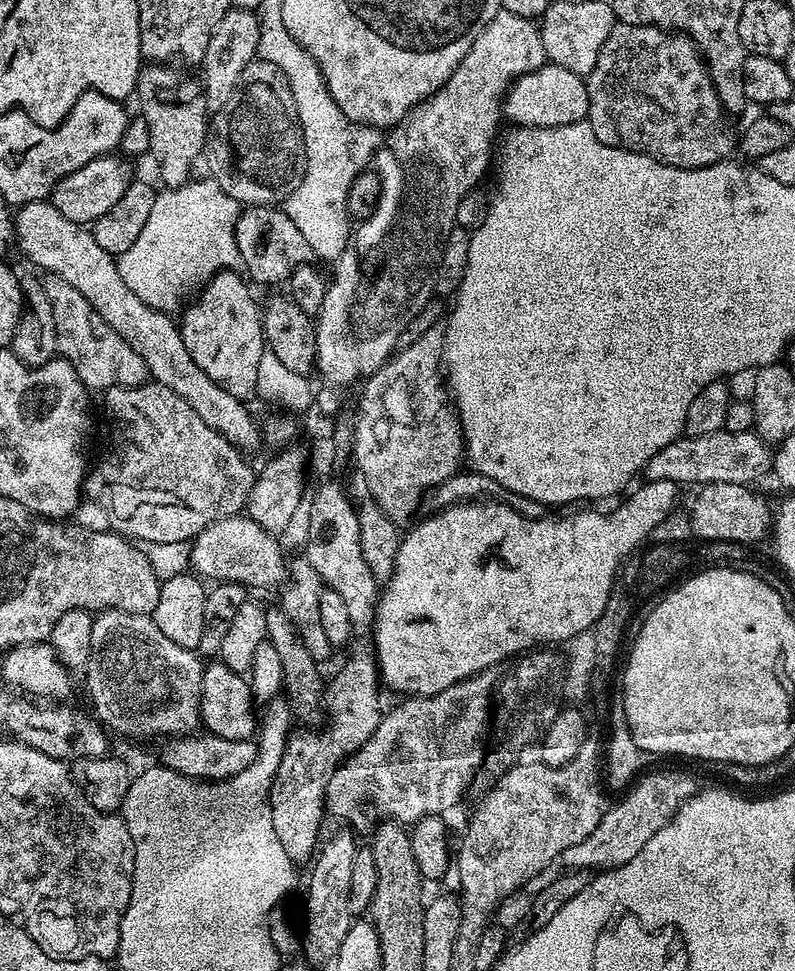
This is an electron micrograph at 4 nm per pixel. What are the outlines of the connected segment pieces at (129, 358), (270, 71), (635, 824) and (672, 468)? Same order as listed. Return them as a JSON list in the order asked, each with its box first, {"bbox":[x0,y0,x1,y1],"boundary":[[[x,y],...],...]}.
[{"bbox":[43,278,150,390],"boundary":[[[48,278],[43,281],[46,295],[54,312],[54,330],[57,331],[59,355],[74,366],[80,381],[89,390],[133,388],[149,383],[150,373],[146,362],[122,337],[97,314],[94,306],[74,290],[65,280]]]},{"bbox":[206,58,304,206],"boundary":[[[259,58],[251,60],[238,78],[234,94],[230,94],[223,108],[210,120],[210,135],[206,145],[206,161],[212,167],[211,179],[216,181],[230,198],[240,201],[244,206],[267,204],[279,205],[302,182],[304,177],[304,135],[298,122],[298,106],[294,94],[278,66]]]},{"bbox":[561,770,698,872],"boundary":[[[656,770],[654,772],[647,771],[643,773],[635,784],[623,795],[624,801],[616,806],[611,805],[603,814],[600,822],[594,827],[594,830],[585,840],[581,840],[578,844],[569,847],[562,853],[561,863],[566,863],[572,870],[590,870],[596,872],[611,871],[620,865],[624,865],[631,858],[634,858],[642,847],[646,846],[646,842],[650,840],[662,828],[662,826],[672,820],[674,814],[690,797],[694,796],[698,790],[698,785],[682,772],[674,770]]]},{"bbox":[642,431,773,486],"boundary":[[[756,431],[726,432],[685,437],[663,447],[650,458],[642,476],[646,482],[674,481],[677,485],[696,484],[703,486],[714,482],[734,482],[751,485],[752,480],[769,471],[773,449],[769,441],[763,440]]]}]

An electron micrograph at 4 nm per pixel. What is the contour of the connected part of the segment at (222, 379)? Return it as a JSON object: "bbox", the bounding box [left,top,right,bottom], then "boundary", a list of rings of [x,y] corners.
{"bbox":[179,270,266,402],"boundary":[[[236,270],[220,272],[207,281],[195,299],[183,309],[184,320],[179,325],[190,358],[206,370],[206,378],[218,382],[226,394],[248,402],[251,396],[257,395],[258,366],[266,351],[266,343],[261,305],[256,305],[249,281],[238,273]]]}

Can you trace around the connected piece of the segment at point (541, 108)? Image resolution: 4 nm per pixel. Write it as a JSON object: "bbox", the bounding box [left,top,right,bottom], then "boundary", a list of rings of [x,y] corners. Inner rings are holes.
{"bbox":[503,62,588,128],"boundary":[[[548,62],[544,67],[534,70],[525,76],[519,76],[512,83],[508,95],[504,97],[503,115],[513,121],[513,125],[521,128],[549,128],[550,126],[566,126],[579,120],[585,119],[588,115],[588,85],[585,77],[574,74],[565,68],[559,68],[557,64]]]}

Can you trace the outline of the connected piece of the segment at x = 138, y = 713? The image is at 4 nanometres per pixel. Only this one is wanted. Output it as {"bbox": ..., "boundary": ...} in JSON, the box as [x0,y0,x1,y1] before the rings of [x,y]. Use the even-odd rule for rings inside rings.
{"bbox":[86,610,205,740],"boundary":[[[111,610],[99,613],[92,621],[90,646],[92,649],[90,650],[90,658],[86,665],[86,673],[88,672],[88,696],[92,699],[93,709],[91,708],[91,711],[96,719],[108,729],[109,733],[116,735],[117,732],[118,735],[129,736],[132,740],[152,740],[155,736],[164,736],[160,738],[187,736],[195,733],[201,727],[200,687],[202,686],[205,665],[202,663],[201,657],[193,649],[178,646],[178,642],[170,642],[170,638],[166,638],[166,634],[162,634],[162,630],[158,630],[158,626],[153,622],[151,615],[139,616],[129,612],[114,612]]]}

